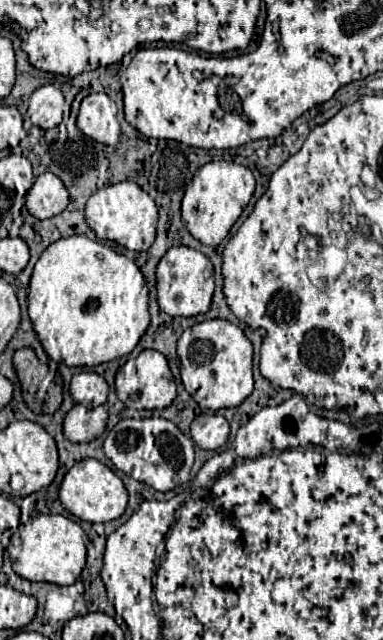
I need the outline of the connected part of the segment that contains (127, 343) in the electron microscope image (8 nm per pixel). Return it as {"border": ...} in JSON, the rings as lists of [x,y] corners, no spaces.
{"border":[[[85,235],[59,239],[41,253],[27,301],[45,353],[73,367],[95,367],[129,355],[151,319],[147,281],[135,261]]]}

